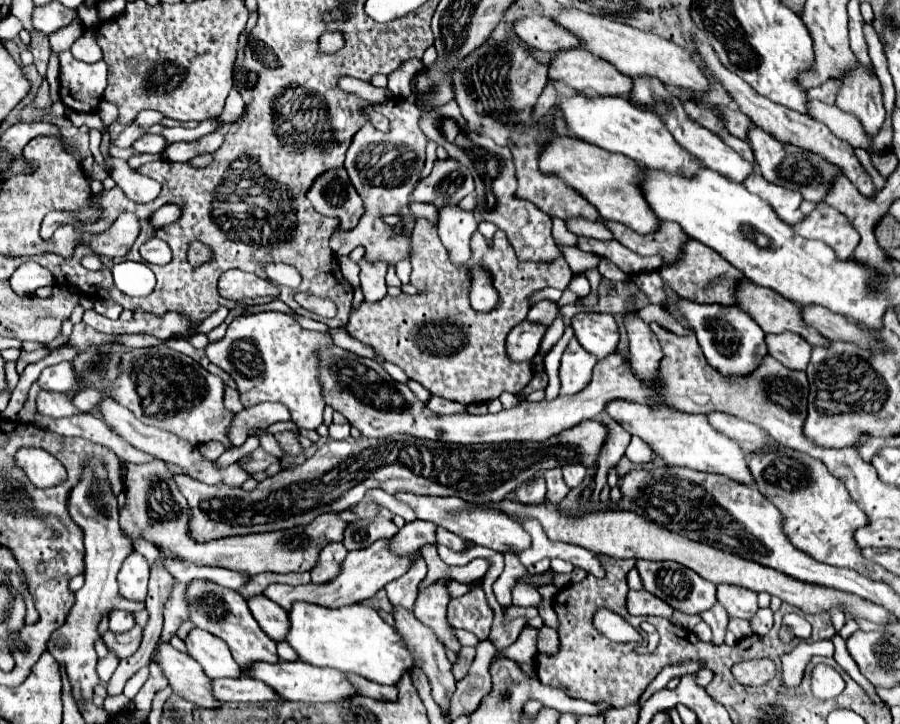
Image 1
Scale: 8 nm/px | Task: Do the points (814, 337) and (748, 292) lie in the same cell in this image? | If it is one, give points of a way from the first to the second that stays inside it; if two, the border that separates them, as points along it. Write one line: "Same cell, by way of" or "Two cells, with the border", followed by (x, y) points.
Same cell, by way of (782, 315)

